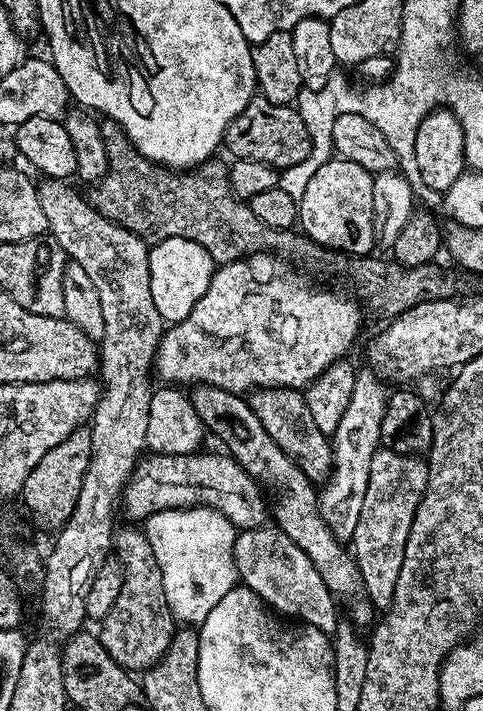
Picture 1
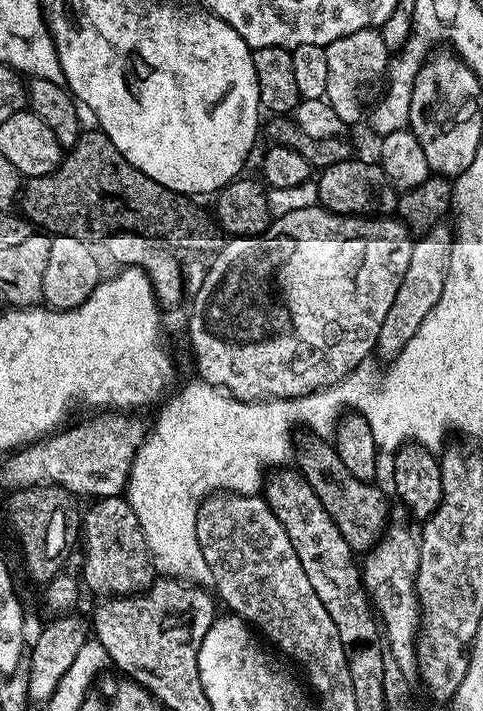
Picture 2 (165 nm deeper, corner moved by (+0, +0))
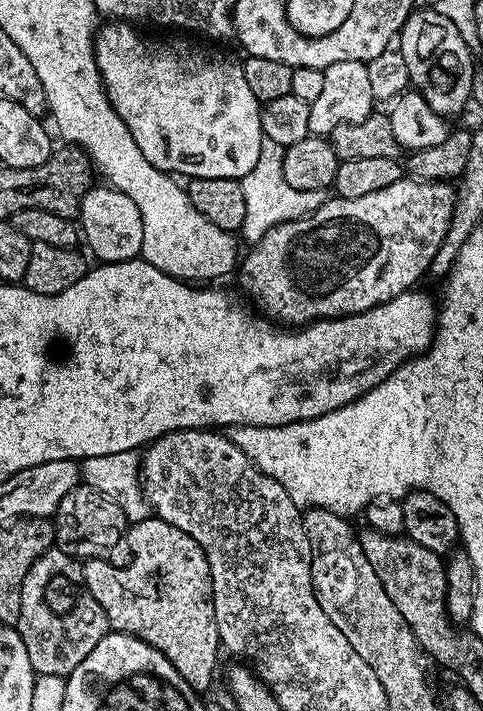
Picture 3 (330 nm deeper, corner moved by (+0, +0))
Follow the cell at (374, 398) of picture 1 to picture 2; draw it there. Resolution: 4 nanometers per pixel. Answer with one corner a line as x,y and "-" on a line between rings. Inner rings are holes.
441,222
436,224
423,234
417,235
412,242
412,249
410,250
410,262
406,265
406,274
402,277
402,286
398,286
398,295
394,298
394,303
390,305
390,311
386,313
386,319
382,322
382,330
378,330
378,342
376,347
378,349
379,355
384,355
384,358
394,358
402,350
402,346
406,346
406,342
410,342
410,338
414,338
415,332
418,330
418,326
422,326
423,320
426,319
426,314
430,314
430,310
434,310
434,306
438,302
438,298
442,298
442,286
446,282
446,274
450,270
450,250
452,249
452,238
454,235
453,229
451,227
447,228
447,223

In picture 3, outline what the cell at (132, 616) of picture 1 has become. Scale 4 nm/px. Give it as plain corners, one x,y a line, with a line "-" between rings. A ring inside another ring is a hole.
78,486
62,498
62,502
56,507
54,517
56,526
55,547
60,548
66,554
75,556
81,561
103,560
111,557
116,547
123,545
126,533
130,527
130,521
113,500
103,496
96,488

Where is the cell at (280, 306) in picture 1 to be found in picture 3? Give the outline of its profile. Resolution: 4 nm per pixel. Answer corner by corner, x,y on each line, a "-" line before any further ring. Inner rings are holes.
402,178
383,190
374,190
374,194
362,194
362,198
325,199
309,216
274,226
249,247
238,264
240,284
269,321
284,326
307,326
313,320
365,312
419,285
416,283
431,269
434,254
446,236
455,201
456,188
451,183
415,178

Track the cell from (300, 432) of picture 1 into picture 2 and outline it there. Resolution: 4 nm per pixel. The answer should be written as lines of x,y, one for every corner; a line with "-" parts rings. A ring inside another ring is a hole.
315,434
307,437
309,440
304,444
304,457
300,460
298,471
318,494
318,502
326,506
326,514
334,518
334,526
338,526
338,534
346,538
346,542
352,547
353,553
367,554
390,523
388,516
388,500
380,488
375,488
375,483
359,480
346,470
342,458
338,458
335,447
327,439

